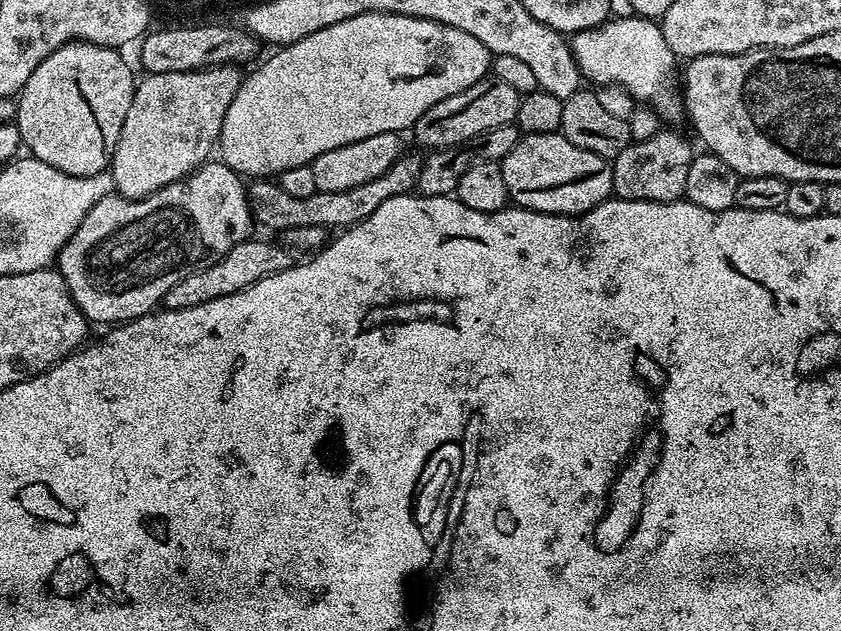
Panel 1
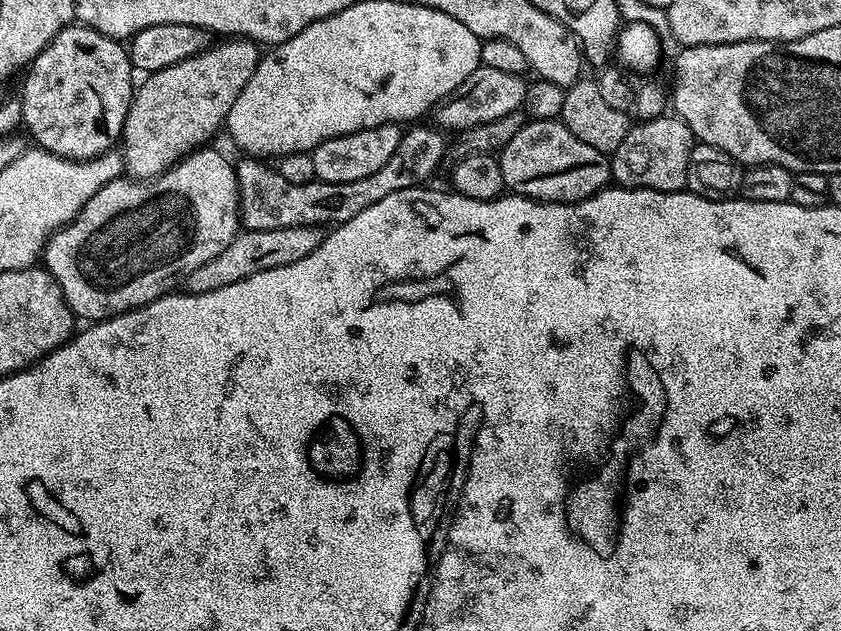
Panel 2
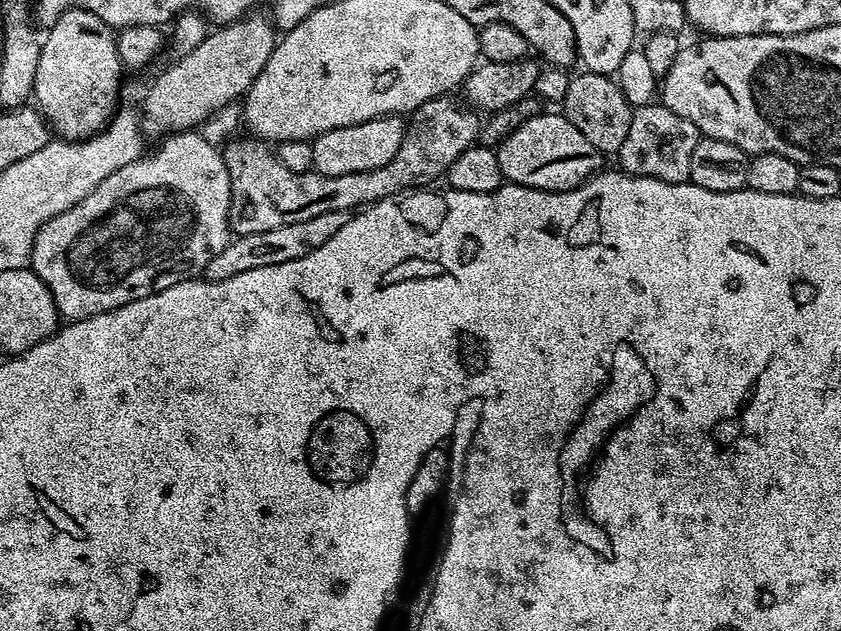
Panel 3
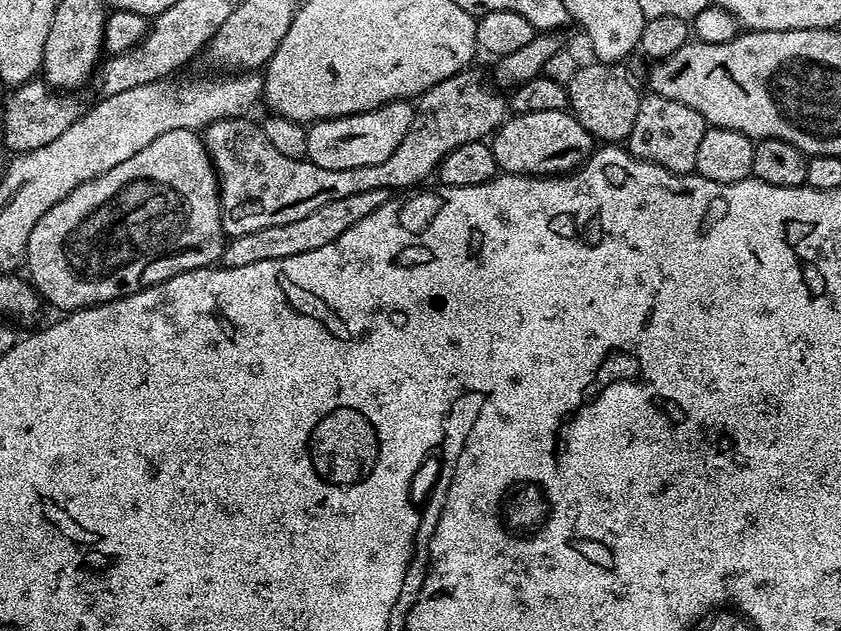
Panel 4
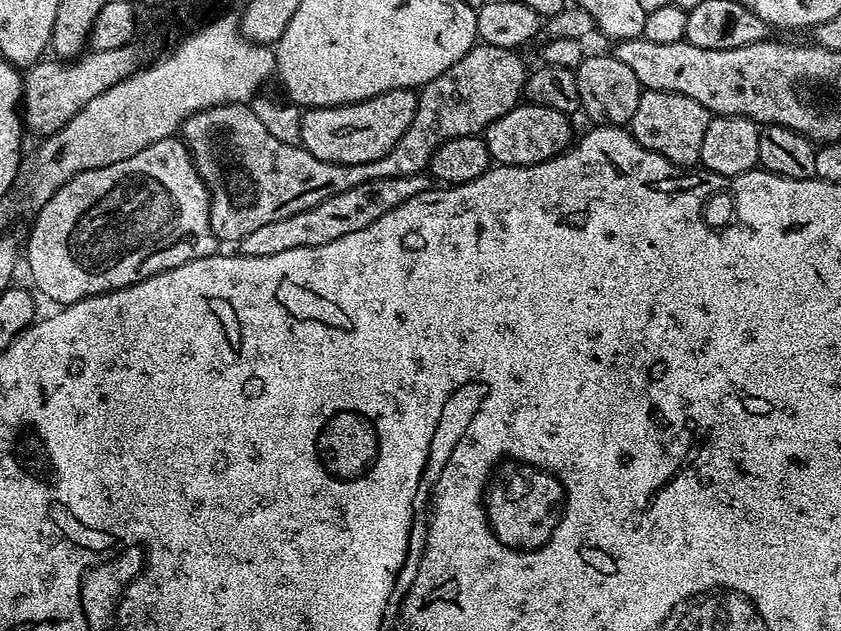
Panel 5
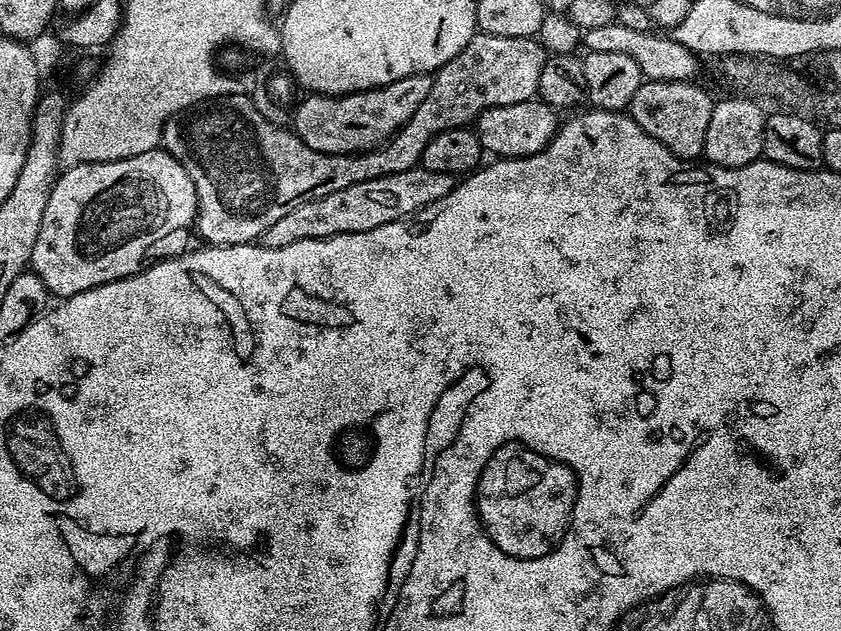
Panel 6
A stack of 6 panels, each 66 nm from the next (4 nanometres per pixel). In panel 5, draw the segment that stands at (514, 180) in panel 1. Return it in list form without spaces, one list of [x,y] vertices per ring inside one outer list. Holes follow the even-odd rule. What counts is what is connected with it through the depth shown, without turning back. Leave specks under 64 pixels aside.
[[[521,102],[514,110],[502,114],[482,135],[486,150],[492,155],[496,164],[537,164],[554,158],[558,153],[573,143],[571,119],[567,115],[552,109],[546,104]]]

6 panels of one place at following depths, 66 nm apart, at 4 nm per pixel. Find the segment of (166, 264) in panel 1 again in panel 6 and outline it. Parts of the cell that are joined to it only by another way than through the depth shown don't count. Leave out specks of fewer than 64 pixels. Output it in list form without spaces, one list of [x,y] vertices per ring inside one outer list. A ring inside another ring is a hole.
[[[160,146],[121,160],[86,162],[85,164],[73,164],[65,167],[57,175],[56,183],[50,190],[50,199],[46,201],[46,210],[42,213],[42,226],[38,230],[38,242],[34,242],[30,261],[31,271],[36,272],[38,278],[42,278],[42,282],[48,287],[49,293],[56,298],[82,294],[82,290],[94,290],[94,286],[102,286],[106,282],[114,282],[127,276],[133,276],[143,272],[150,262],[163,260],[169,256],[181,256],[183,252],[189,251],[190,245],[193,243],[193,241],[191,242],[192,236],[194,240],[192,227],[196,222],[197,206],[198,194],[194,190],[194,182],[190,182],[190,174],[186,174],[186,166],[182,166],[182,162],[178,158],[174,158],[171,152]]]

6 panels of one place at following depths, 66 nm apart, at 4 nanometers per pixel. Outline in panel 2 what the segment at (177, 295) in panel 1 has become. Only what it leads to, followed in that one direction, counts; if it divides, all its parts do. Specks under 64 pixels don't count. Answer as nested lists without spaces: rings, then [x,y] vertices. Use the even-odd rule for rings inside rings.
[[[318,224],[310,226],[294,226],[278,230],[241,230],[236,237],[218,254],[218,258],[210,258],[198,270],[186,277],[186,288],[189,292],[209,292],[222,290],[222,286],[230,286],[230,282],[242,282],[242,278],[250,278],[250,274],[258,274],[262,270],[274,270],[278,266],[290,266],[290,262],[298,262],[306,258],[306,254],[314,254],[320,243],[324,241],[325,229]]]

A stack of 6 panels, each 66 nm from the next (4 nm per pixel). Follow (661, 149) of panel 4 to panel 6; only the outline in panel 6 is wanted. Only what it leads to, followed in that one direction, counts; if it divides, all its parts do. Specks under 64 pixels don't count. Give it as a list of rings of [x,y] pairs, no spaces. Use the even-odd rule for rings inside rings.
[[[644,80],[638,90],[634,90],[634,98],[630,105],[630,115],[638,126],[650,138],[662,142],[666,150],[670,150],[678,159],[689,162],[695,161],[704,155],[704,143],[706,142],[706,129],[710,127],[710,114],[712,113],[713,97],[708,97],[708,92],[704,88],[699,88],[696,82],[686,80]]]

